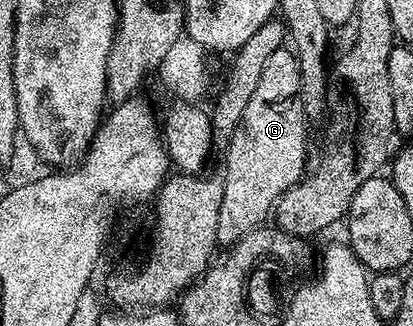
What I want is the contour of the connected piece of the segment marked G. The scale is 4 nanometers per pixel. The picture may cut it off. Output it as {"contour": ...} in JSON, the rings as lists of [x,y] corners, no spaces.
{"contour":[[[285,46],[274,50],[270,58],[262,66],[262,79],[254,94],[250,94],[250,102],[246,102],[246,110],[242,110],[242,118],[228,139],[224,156],[224,189],[222,190],[222,210],[218,210],[217,245],[231,246],[240,237],[261,227],[264,220],[273,215],[276,201],[290,186],[299,184],[306,172],[304,159],[308,156],[308,132],[304,129],[304,107],[306,101],[300,94],[300,67],[296,61],[295,51]]]}

